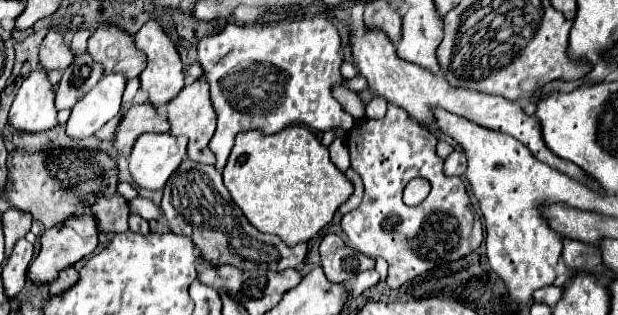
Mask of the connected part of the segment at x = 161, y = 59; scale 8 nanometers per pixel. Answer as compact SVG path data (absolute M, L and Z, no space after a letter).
M149 20L143 24L143 28L135 34L135 48L145 52L147 56L147 68L141 72L139 80L141 80L141 88L149 94L149 102L159 108L163 104L169 104L183 88L183 64L181 64L181 58L173 46L173 42L165 36L163 28L155 22L155 20Z

